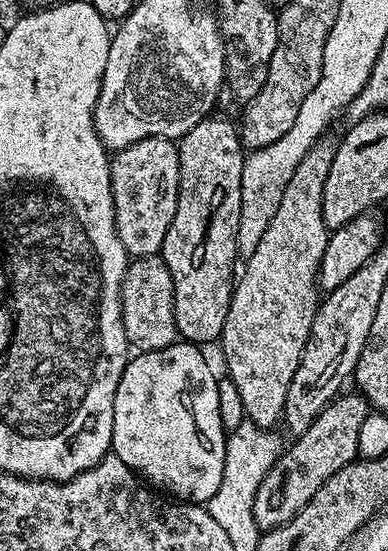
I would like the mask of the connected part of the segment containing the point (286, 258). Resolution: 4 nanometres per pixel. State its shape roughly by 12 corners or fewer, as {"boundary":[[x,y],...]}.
{"boundary":[[326,134],[244,261],[219,347],[247,419],[282,419],[331,231]]}

